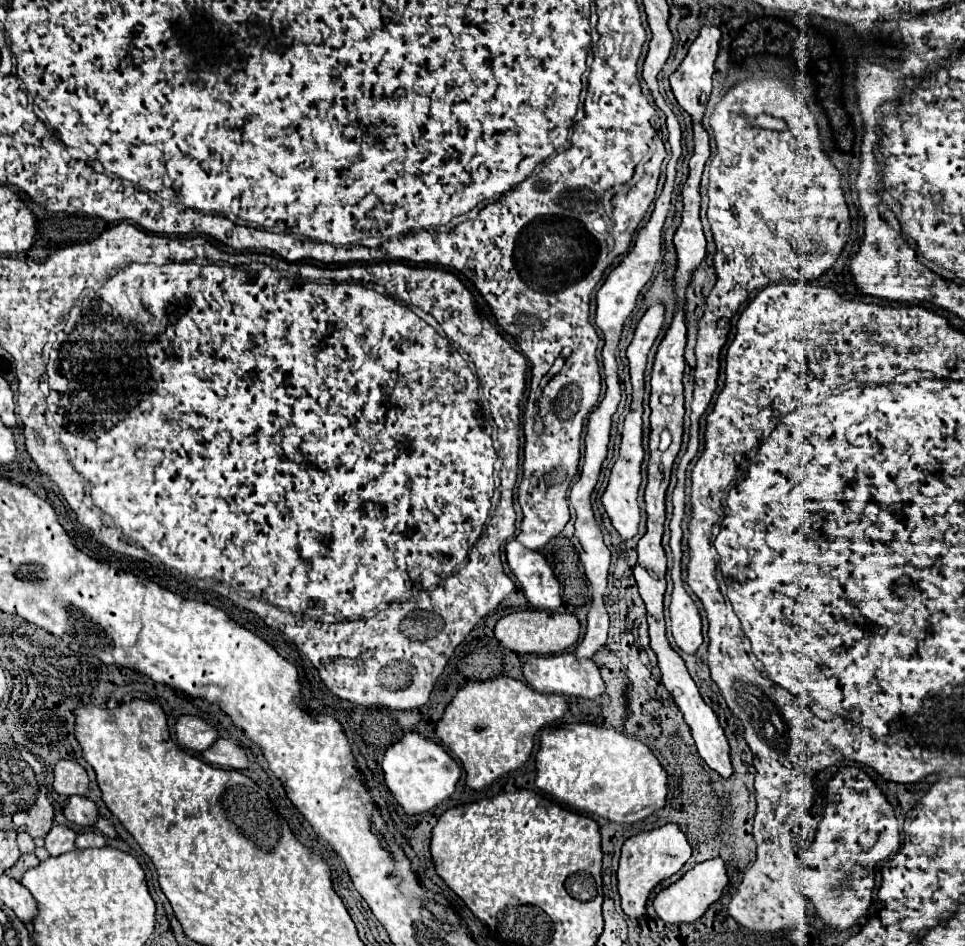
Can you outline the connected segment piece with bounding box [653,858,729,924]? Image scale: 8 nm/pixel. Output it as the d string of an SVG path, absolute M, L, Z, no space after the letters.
M721 858L705 860L705 862L697 864L695 868L691 868L687 874L683 874L681 880L677 880L669 888L661 890L657 894L657 898L653 900L653 906L659 914L659 918L665 920L665 922L671 922L671 924L695 922L709 910L709 906L713 902L717 902L721 898L727 882L729 882L729 878L727 878L727 872L725 872L725 862Z

